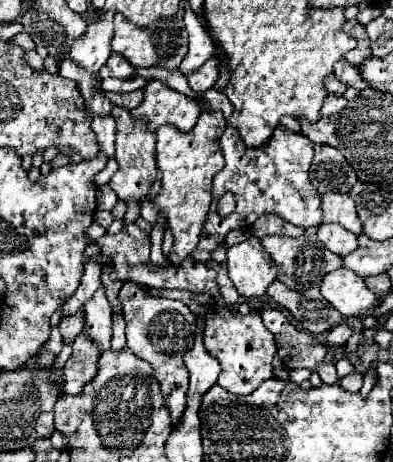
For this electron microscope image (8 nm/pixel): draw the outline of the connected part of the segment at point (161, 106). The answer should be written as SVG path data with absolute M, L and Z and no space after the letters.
M148 81L144 87L142 103L132 111L134 123L146 123L148 131L156 131L162 125L172 125L182 133L190 133L200 115L198 105L166 87L162 81Z

